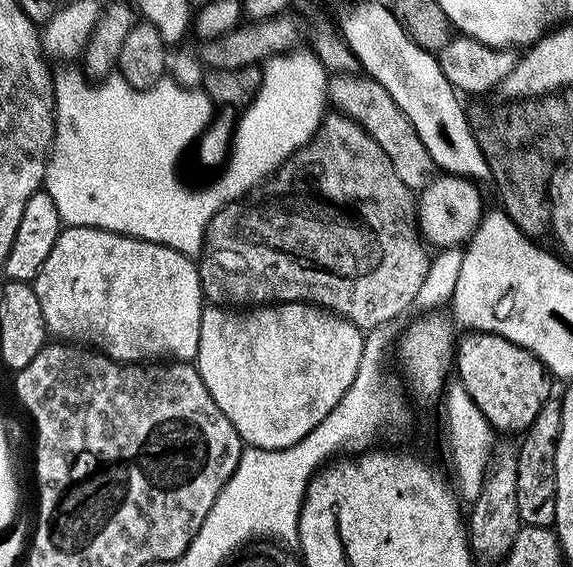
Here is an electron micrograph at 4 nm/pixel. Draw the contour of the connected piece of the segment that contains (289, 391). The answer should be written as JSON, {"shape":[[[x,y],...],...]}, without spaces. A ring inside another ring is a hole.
{"shape":[[[278,302],[268,306],[253,306],[248,309],[249,316],[236,316],[233,312],[236,311],[225,306],[202,307],[199,350],[195,361],[197,373],[203,378],[211,398],[215,398],[219,410],[223,410],[223,414],[227,414],[227,418],[231,418],[231,426],[235,426],[235,430],[241,435],[242,441],[246,445],[254,448],[292,448],[304,436],[311,434],[311,430],[315,430],[315,426],[319,426],[319,422],[323,422],[327,418],[327,414],[331,414],[331,410],[335,410],[339,398],[343,398],[343,394],[347,394],[351,382],[355,382],[355,374],[359,370],[359,358],[363,358],[363,346],[365,345],[362,329],[356,328],[350,320],[336,316],[334,312],[327,312],[315,304],[300,302],[295,304]]]}

